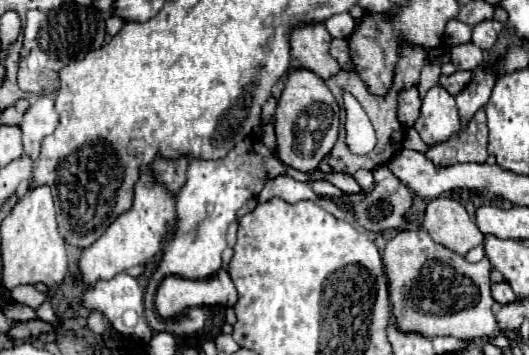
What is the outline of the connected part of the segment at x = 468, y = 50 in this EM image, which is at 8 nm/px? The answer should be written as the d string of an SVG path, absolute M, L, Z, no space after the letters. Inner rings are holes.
M461 44L461 46L453 46L451 48L451 62L457 70L475 70L477 64L483 64L483 52L473 44Z

